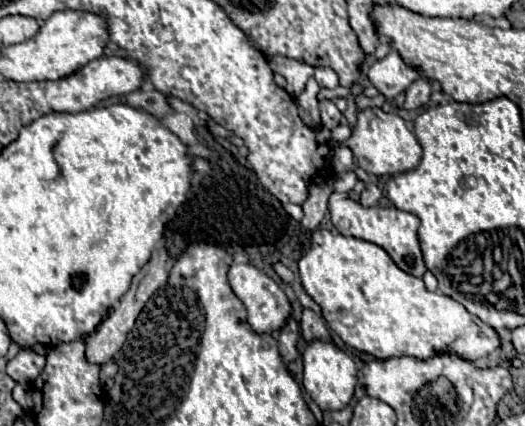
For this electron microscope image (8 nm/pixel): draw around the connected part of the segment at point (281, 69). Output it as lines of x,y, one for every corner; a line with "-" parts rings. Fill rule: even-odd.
269,58
269,64
273,72
283,74
287,78
287,90
293,96
299,96
301,88
307,84
307,78
313,74
313,68
301,60
289,60
289,58

